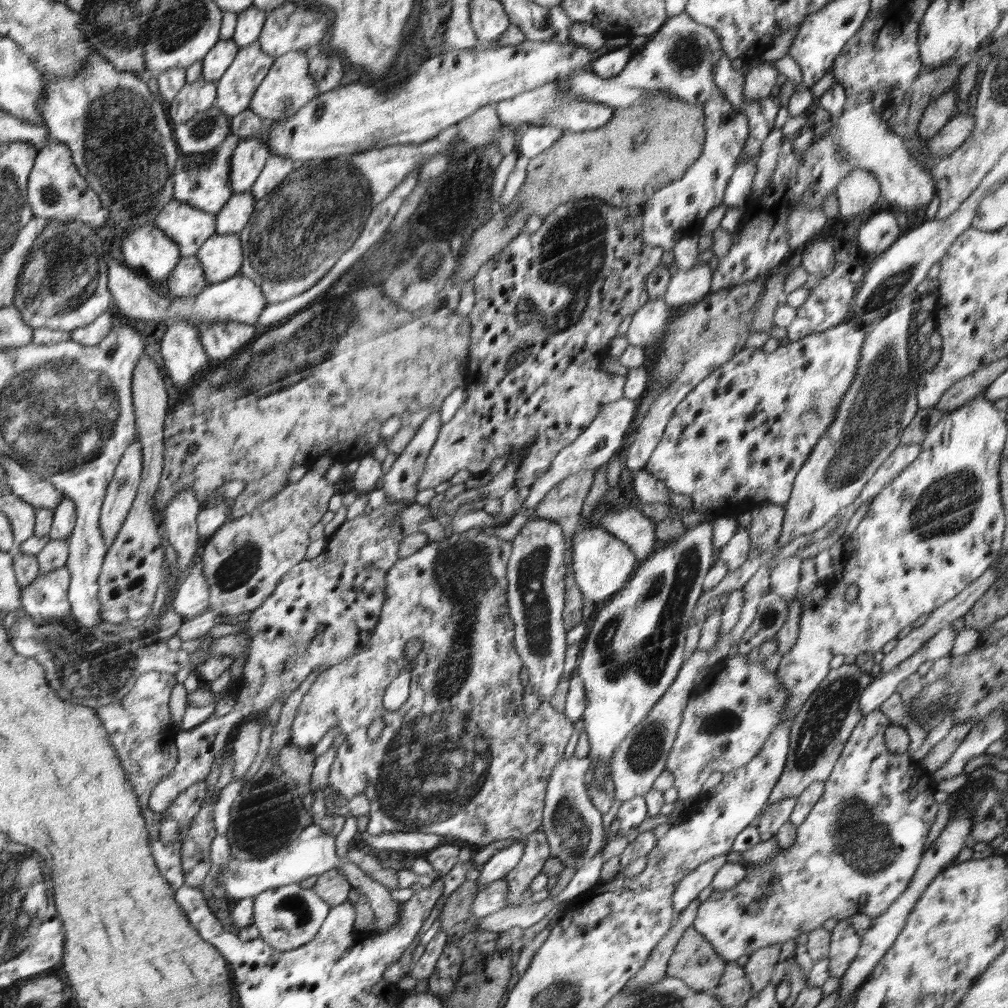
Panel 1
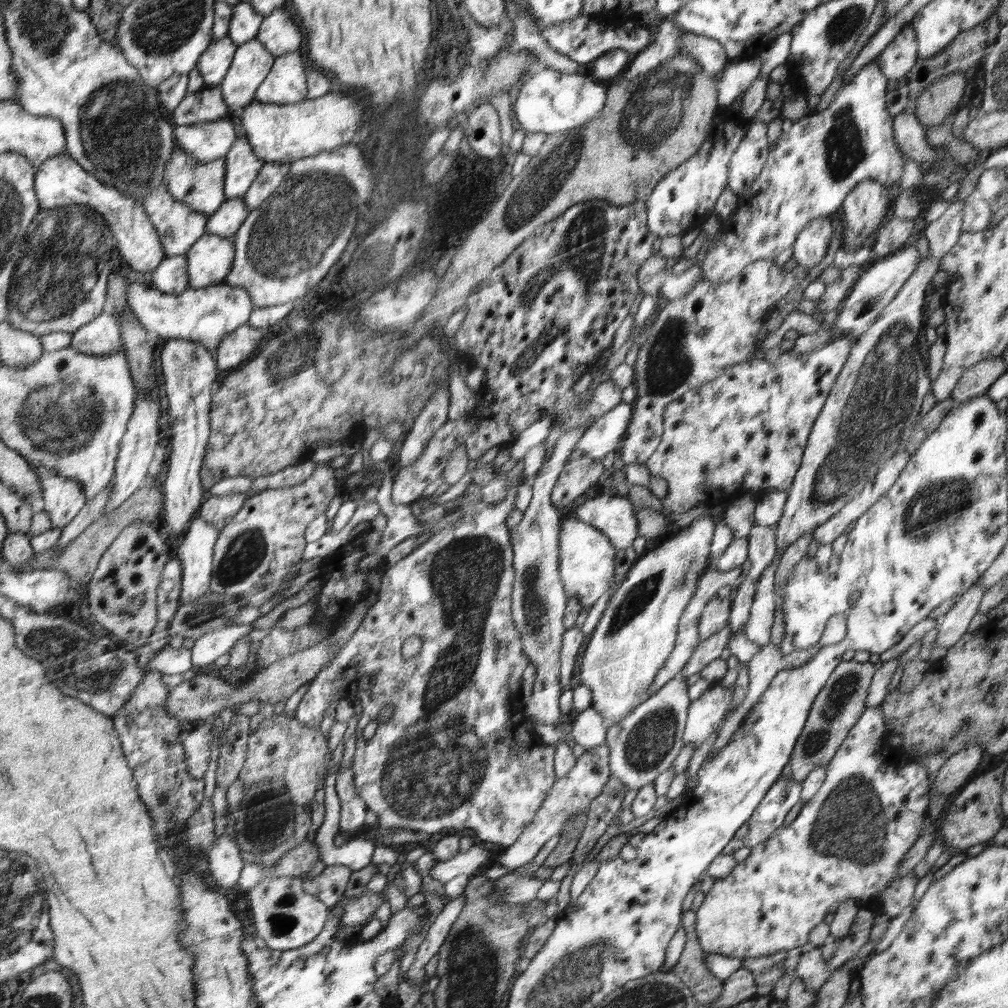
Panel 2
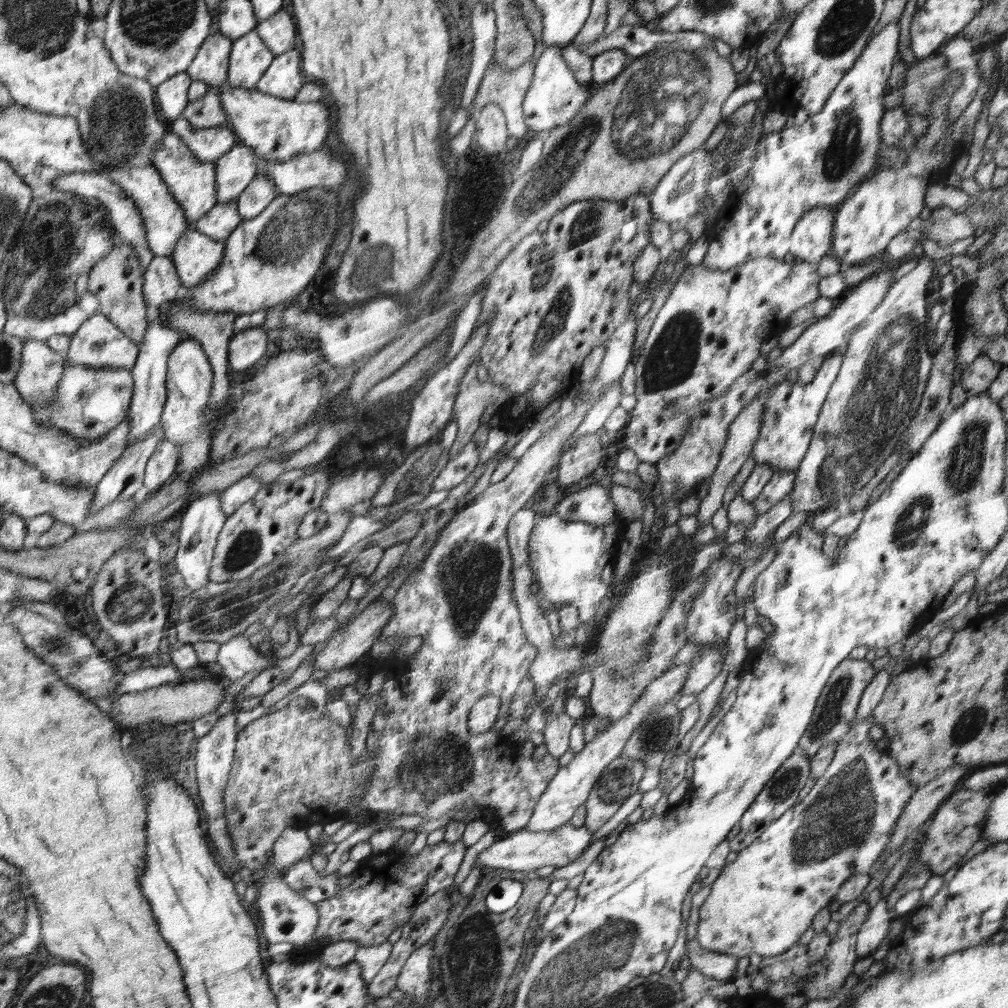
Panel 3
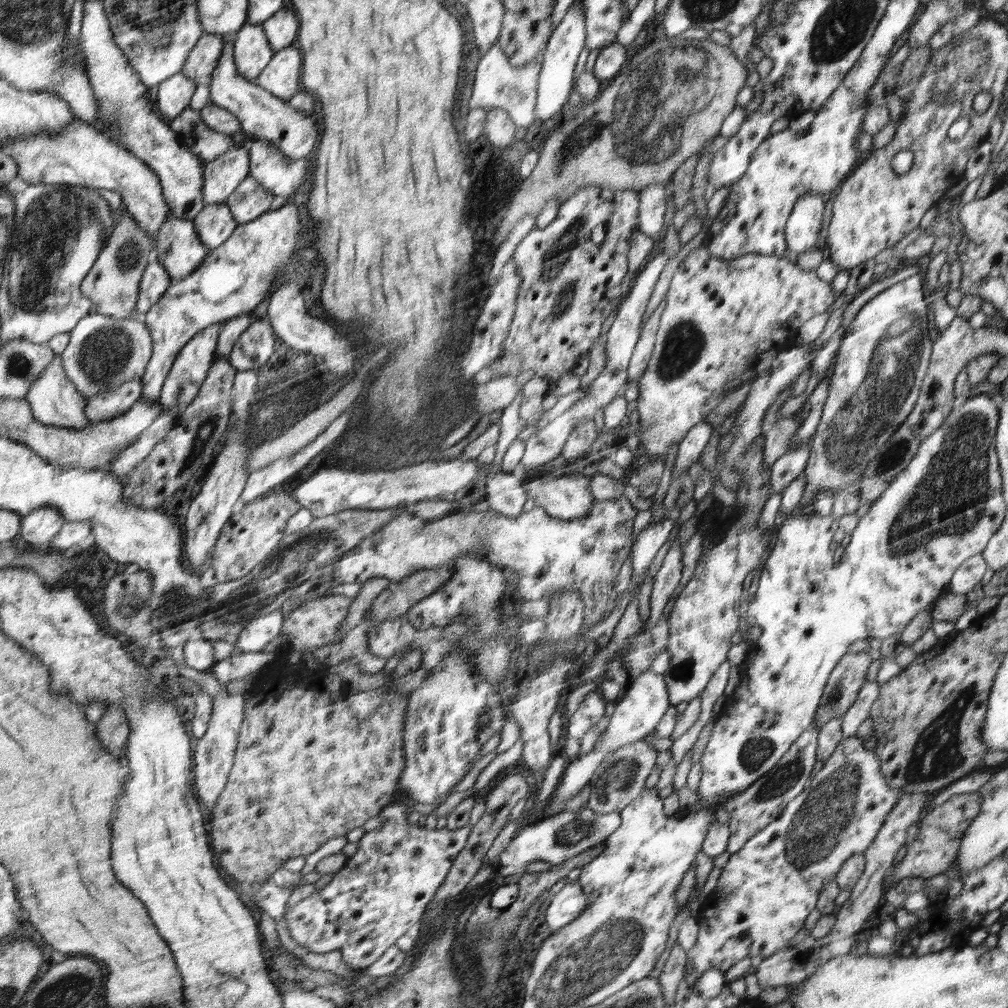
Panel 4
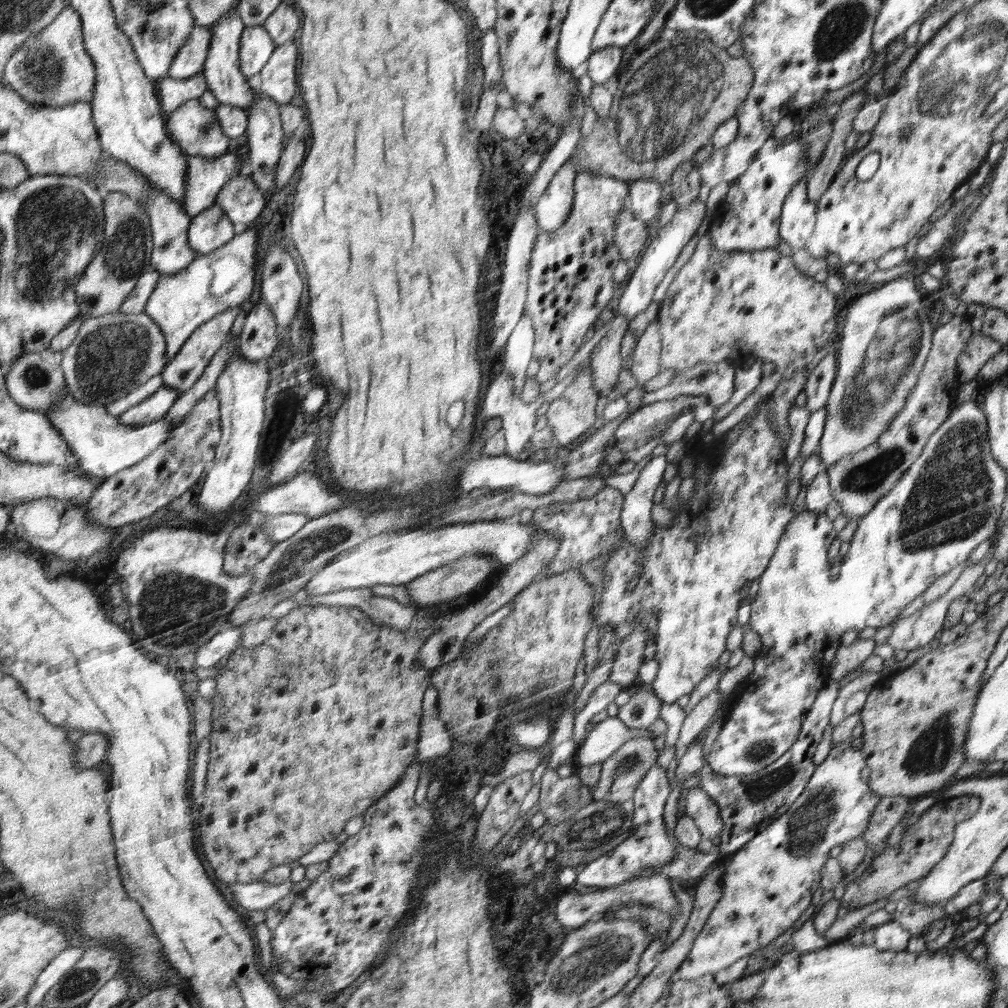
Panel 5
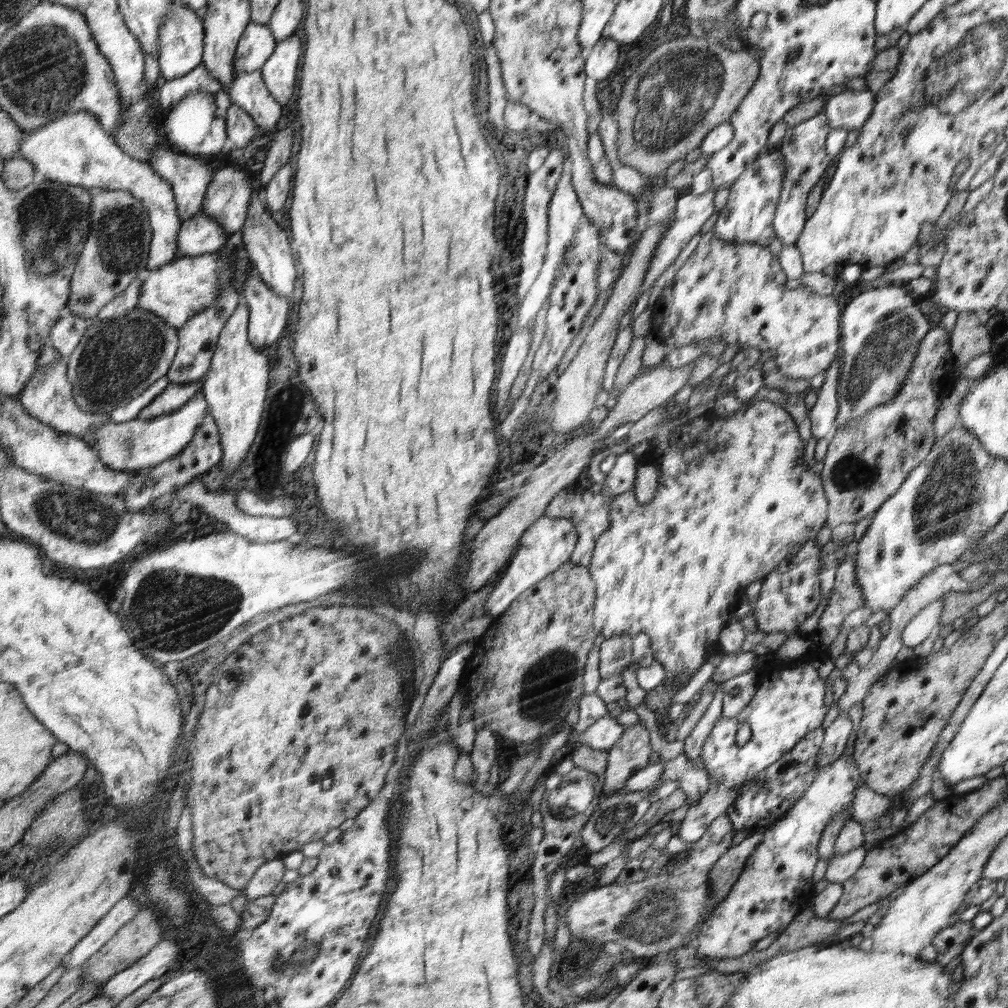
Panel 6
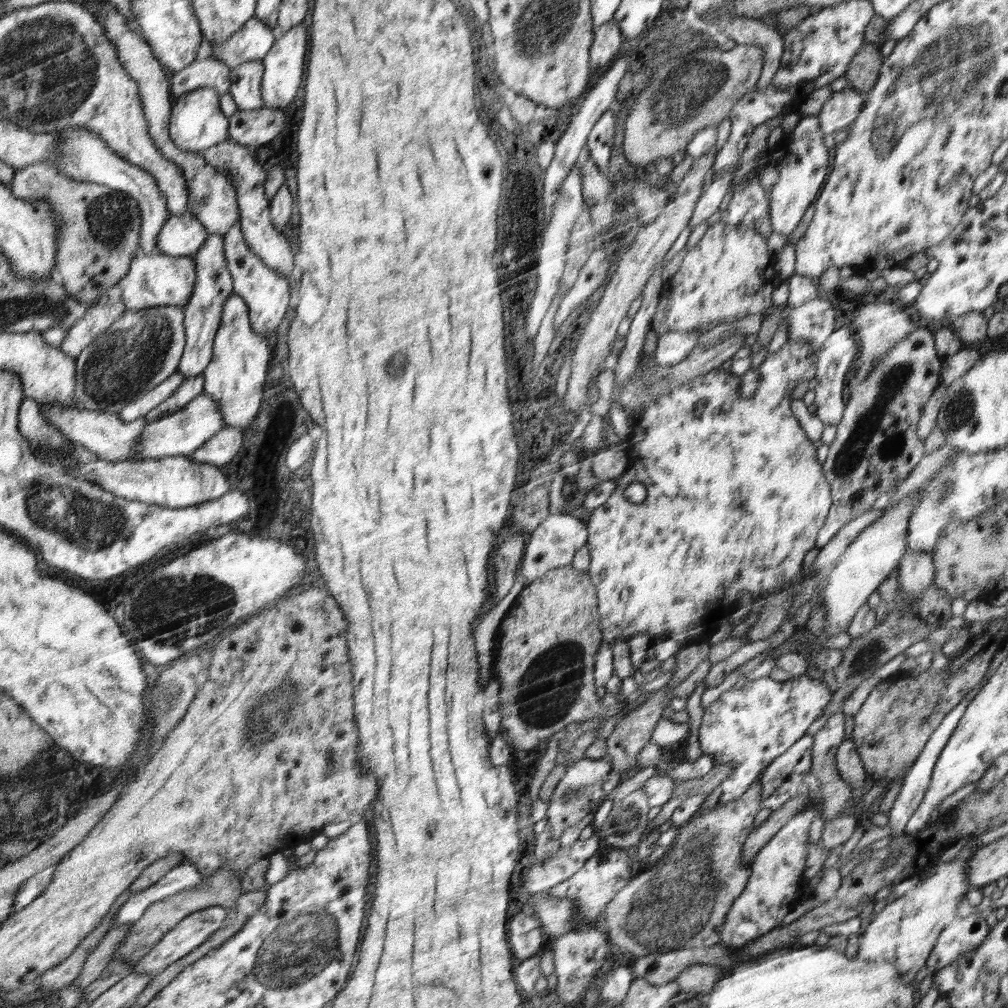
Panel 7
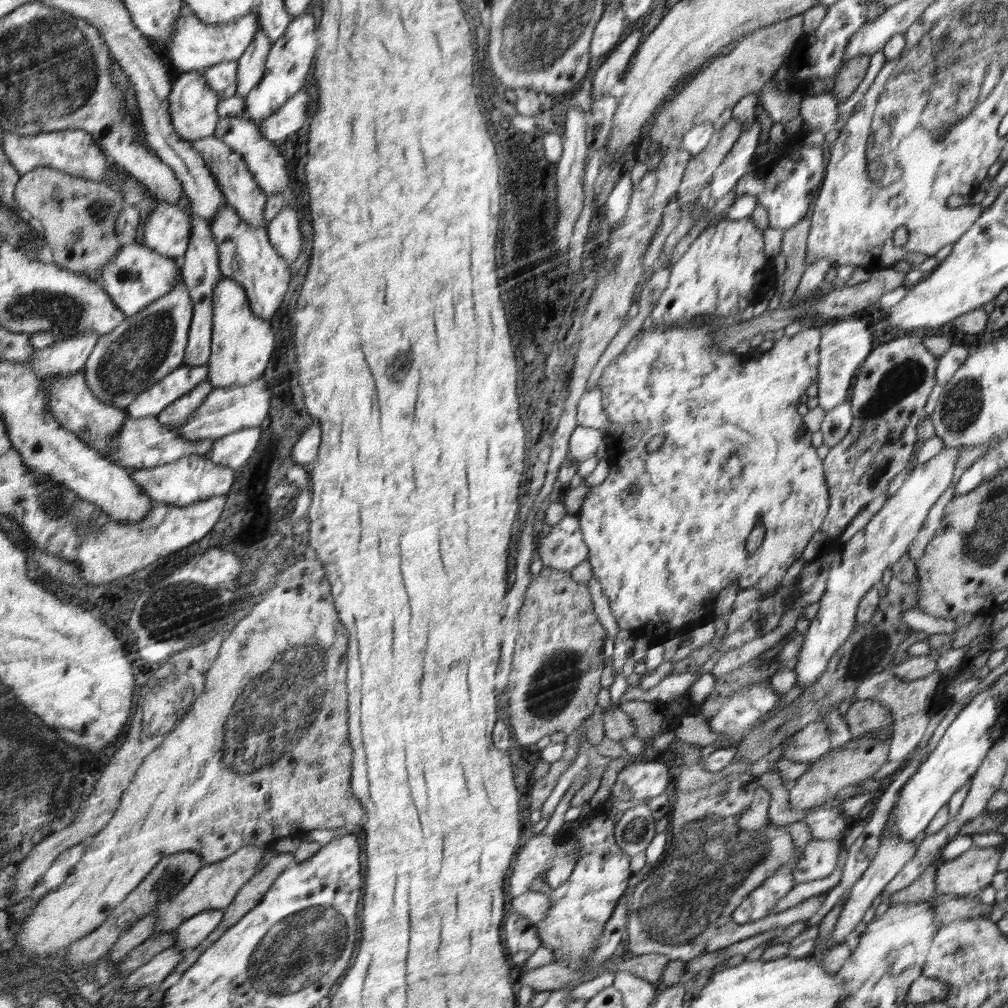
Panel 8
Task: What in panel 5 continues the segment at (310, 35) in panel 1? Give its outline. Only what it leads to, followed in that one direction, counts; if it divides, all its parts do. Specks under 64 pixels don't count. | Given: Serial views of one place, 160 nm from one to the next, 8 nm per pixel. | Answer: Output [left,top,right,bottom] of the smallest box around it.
[261,4,300,45]

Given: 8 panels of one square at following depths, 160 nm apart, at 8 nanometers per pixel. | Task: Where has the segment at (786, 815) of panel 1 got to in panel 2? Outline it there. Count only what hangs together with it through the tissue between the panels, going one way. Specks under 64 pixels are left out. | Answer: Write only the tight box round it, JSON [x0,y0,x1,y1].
[723,771,802,855]

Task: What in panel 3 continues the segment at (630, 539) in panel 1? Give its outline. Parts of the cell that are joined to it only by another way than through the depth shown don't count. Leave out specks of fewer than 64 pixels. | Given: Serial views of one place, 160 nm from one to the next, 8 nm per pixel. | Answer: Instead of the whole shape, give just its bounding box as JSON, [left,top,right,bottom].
[552,485,616,527]

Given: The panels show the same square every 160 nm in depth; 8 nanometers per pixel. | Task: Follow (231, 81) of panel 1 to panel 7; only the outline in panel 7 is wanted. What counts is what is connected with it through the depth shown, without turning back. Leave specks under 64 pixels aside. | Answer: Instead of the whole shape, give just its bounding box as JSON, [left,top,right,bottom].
[201,17,275,68]

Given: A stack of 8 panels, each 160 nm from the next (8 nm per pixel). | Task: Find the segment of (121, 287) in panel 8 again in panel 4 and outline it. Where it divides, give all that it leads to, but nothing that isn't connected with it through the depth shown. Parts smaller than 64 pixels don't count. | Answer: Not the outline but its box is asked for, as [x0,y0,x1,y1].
[139,204,306,402]

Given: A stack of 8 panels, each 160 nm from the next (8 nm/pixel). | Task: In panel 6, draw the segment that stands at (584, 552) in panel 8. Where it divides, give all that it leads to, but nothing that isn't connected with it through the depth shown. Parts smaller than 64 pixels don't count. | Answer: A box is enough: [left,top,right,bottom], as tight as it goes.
[484,518,578,617]

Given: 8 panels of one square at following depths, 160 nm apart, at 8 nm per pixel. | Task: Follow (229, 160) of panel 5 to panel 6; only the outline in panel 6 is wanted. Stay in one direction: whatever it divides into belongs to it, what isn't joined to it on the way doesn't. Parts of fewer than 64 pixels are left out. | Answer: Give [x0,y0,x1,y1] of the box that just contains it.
[149,148,216,220]

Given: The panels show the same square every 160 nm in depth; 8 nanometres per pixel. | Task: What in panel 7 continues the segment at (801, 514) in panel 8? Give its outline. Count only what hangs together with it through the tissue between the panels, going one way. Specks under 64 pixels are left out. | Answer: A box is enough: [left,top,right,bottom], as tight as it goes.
[584,338,833,642]

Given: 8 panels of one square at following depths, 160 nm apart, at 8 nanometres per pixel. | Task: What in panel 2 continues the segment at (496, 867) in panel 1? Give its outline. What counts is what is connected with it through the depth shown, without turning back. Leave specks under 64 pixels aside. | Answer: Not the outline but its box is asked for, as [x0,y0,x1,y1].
[495,743,611,869]

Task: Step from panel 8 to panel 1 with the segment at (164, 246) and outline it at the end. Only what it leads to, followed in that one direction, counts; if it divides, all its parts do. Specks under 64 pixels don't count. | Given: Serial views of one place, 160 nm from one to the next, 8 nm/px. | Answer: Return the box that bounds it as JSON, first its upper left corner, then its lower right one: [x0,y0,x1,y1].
[215,192,255,235]

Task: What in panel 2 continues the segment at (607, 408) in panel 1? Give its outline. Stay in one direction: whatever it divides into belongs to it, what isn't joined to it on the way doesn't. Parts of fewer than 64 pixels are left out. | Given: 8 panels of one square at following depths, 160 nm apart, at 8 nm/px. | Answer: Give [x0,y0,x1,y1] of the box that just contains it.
[573,402,632,461]

